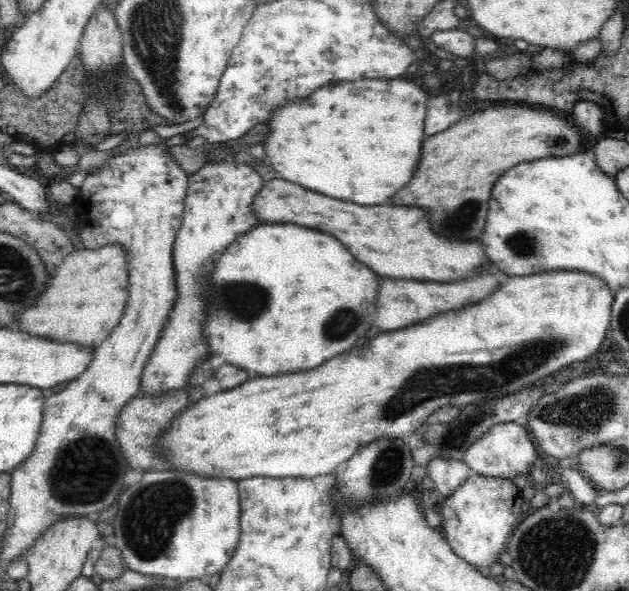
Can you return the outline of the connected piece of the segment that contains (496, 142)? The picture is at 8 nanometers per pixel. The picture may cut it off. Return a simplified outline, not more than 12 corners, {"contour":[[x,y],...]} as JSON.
{"contour":[[474,111],[425,139],[391,205],[479,239],[495,179],[593,140],[541,111]]}

